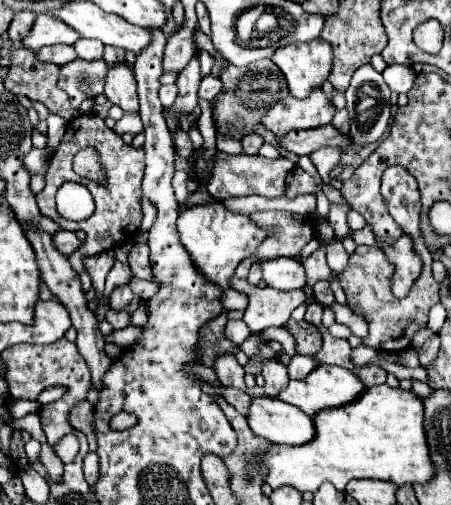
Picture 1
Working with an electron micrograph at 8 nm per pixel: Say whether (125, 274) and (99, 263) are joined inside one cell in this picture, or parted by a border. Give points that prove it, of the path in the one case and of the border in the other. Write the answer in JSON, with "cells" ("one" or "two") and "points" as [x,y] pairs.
{"cells":"two","points":[[104,299],[103,292],[105,280],[107,274],[109,273],[109,270],[113,268],[116,261]]}

